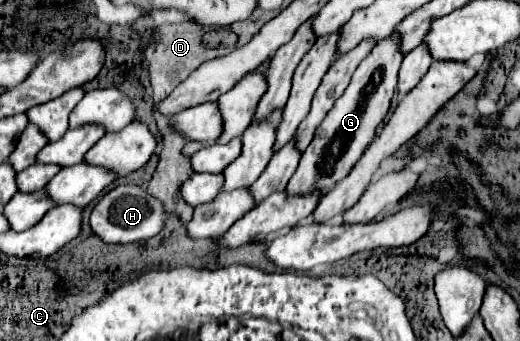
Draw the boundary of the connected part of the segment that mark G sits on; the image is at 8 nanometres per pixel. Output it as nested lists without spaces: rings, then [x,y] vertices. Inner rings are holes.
[[[392,32],[388,38],[378,40],[374,50],[360,62],[358,70],[352,76],[350,86],[336,100],[334,108],[328,112],[328,116],[316,130],[314,140],[302,154],[300,164],[286,186],[288,196],[302,196],[302,192],[304,194],[320,192],[324,196],[338,180],[348,176],[352,166],[364,154],[366,146],[372,142],[376,126],[388,114],[390,100],[396,92],[400,62],[402,62],[400,36]]]

